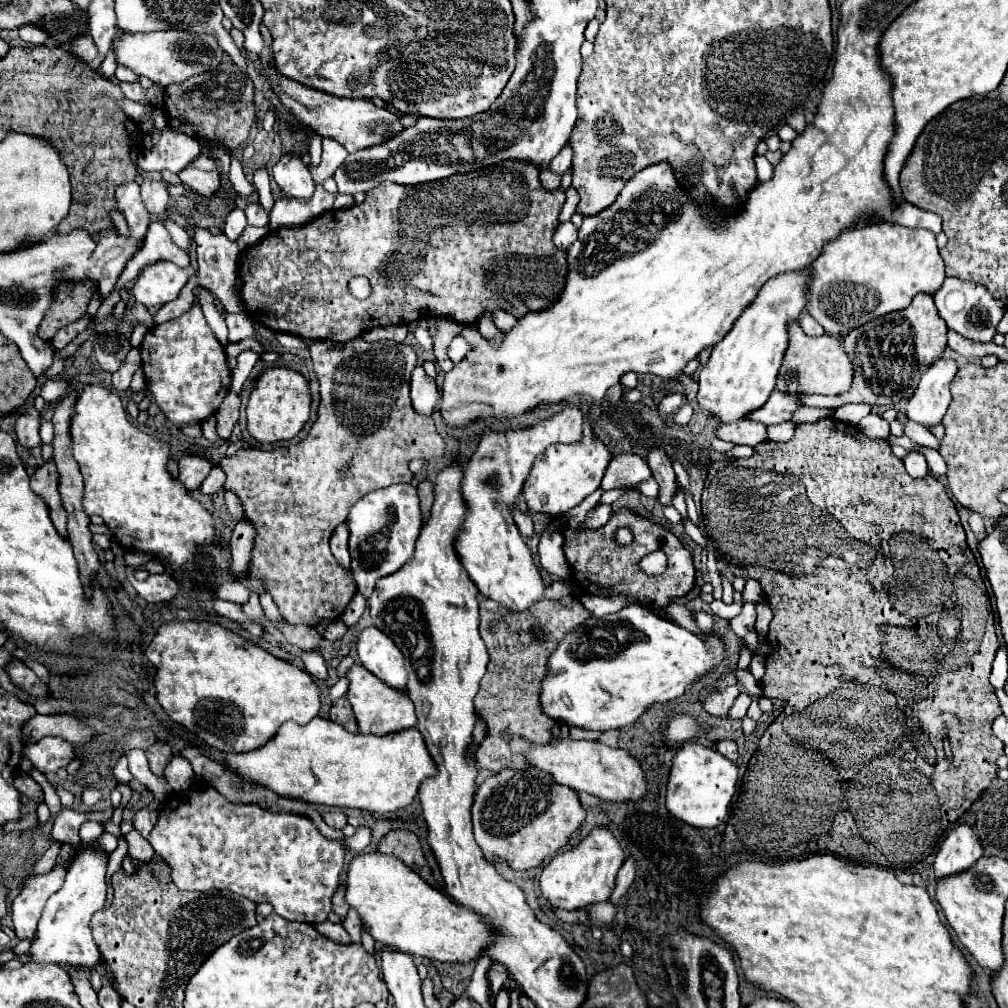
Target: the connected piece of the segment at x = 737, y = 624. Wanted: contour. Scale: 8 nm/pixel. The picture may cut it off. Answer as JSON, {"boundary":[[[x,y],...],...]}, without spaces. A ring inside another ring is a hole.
{"boundary":[[[745,602],[743,608],[741,608],[741,612],[739,612],[739,616],[735,616],[735,618],[731,620],[731,628],[735,630],[735,634],[737,634],[739,638],[743,638],[743,636],[755,626],[755,618],[757,618],[755,606],[757,606],[755,602]]]}

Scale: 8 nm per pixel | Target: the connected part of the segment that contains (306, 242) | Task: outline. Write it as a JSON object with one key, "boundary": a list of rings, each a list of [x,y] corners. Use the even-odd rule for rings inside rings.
{"boundary":[[[507,160],[507,164],[499,162],[493,166],[485,166],[479,170],[471,170],[465,174],[457,174],[457,176],[449,176],[449,178],[443,178],[437,182],[427,182],[427,184],[417,184],[417,186],[399,186],[393,182],[381,182],[377,188],[367,192],[367,198],[363,204],[355,204],[347,210],[329,210],[323,216],[319,216],[299,228],[271,230],[261,242],[257,242],[255,246],[241,252],[239,278],[241,278],[241,298],[243,298],[245,312],[255,322],[261,322],[263,326],[269,326],[279,332],[291,332],[291,334],[307,338],[307,340],[333,338],[339,342],[347,342],[347,340],[357,338],[359,334],[363,334],[369,328],[391,326],[391,324],[409,324],[409,322],[421,320],[423,316],[453,318],[453,322],[457,322],[457,324],[471,326],[485,312],[495,314],[495,312],[503,310],[503,312],[513,314],[519,320],[527,312],[545,310],[547,306],[557,302],[557,298],[561,296],[561,290],[565,288],[565,278],[567,278],[569,266],[567,266],[567,252],[557,250],[553,246],[553,234],[559,226],[559,214],[561,214],[561,208],[565,202],[565,190],[563,188],[545,190],[539,180],[539,174],[541,174],[541,170],[535,164],[521,162],[521,160]],[[351,276],[365,276],[371,280],[373,292],[367,300],[357,300],[351,296],[351,292],[347,288],[347,282],[351,280]]]}

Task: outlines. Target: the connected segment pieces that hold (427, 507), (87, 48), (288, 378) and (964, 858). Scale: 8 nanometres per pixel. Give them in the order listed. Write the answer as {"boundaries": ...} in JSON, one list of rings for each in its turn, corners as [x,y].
{"boundaries":[[[[421,480],[421,484],[417,486],[419,498],[421,498],[421,508],[423,508],[423,518],[429,518],[431,512],[431,504],[433,504],[433,482],[431,480]]],[[[83,34],[73,42],[71,52],[83,62],[91,62],[97,56],[97,46],[93,46],[93,38],[89,34]]],[[[267,368],[255,382],[247,402],[247,430],[261,444],[291,440],[309,420],[311,394],[307,380],[291,368]]],[[[969,824],[953,828],[943,840],[935,858],[935,878],[951,876],[971,868],[983,856],[981,842]]]]}

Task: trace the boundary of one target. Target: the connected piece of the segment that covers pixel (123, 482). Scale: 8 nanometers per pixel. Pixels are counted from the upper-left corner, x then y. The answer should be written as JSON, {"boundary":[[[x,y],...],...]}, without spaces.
{"boundary":[[[97,384],[83,388],[75,406],[71,436],[73,454],[85,478],[85,512],[99,514],[115,542],[125,550],[165,558],[173,570],[179,570],[191,562],[199,548],[217,542],[213,516],[167,470],[171,446],[133,426],[113,390]]]}

